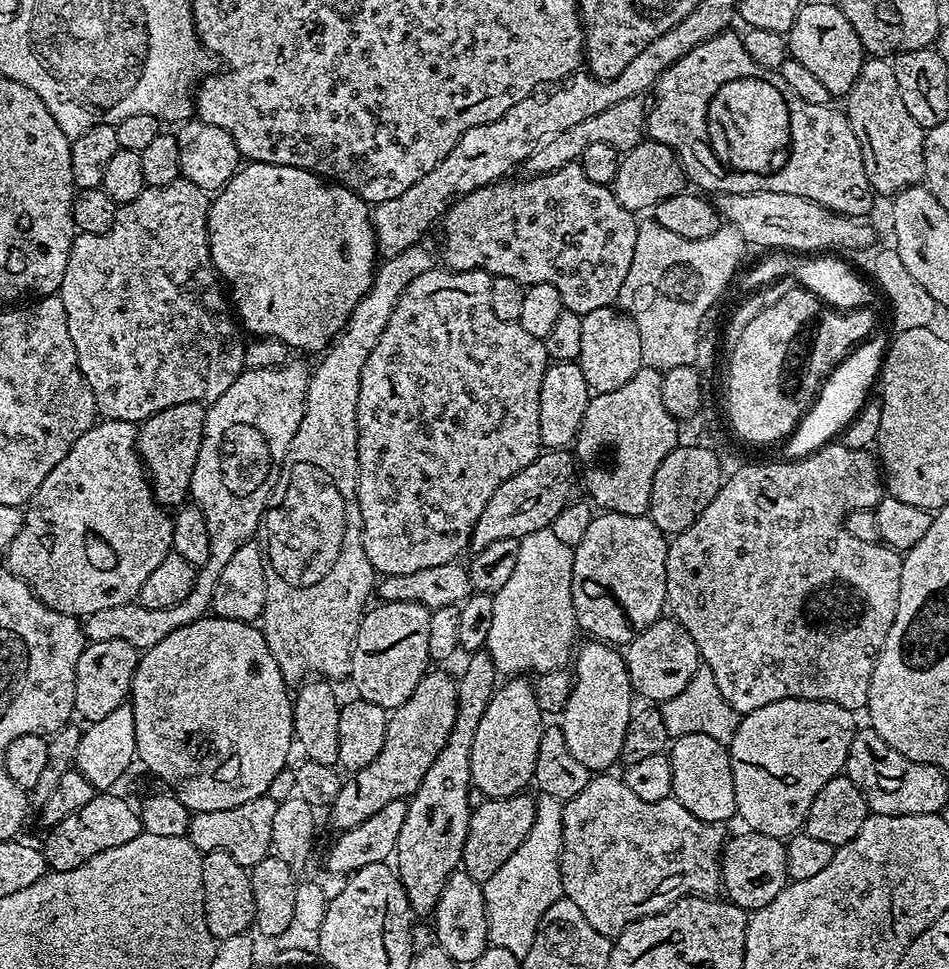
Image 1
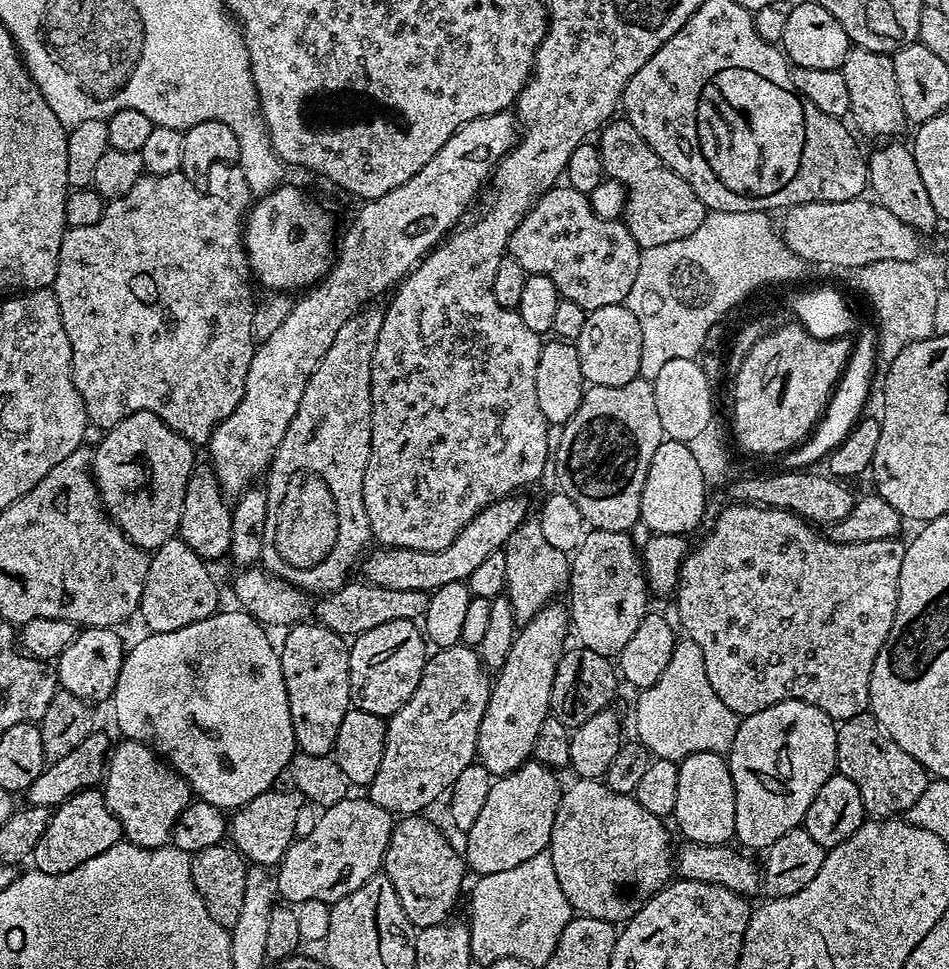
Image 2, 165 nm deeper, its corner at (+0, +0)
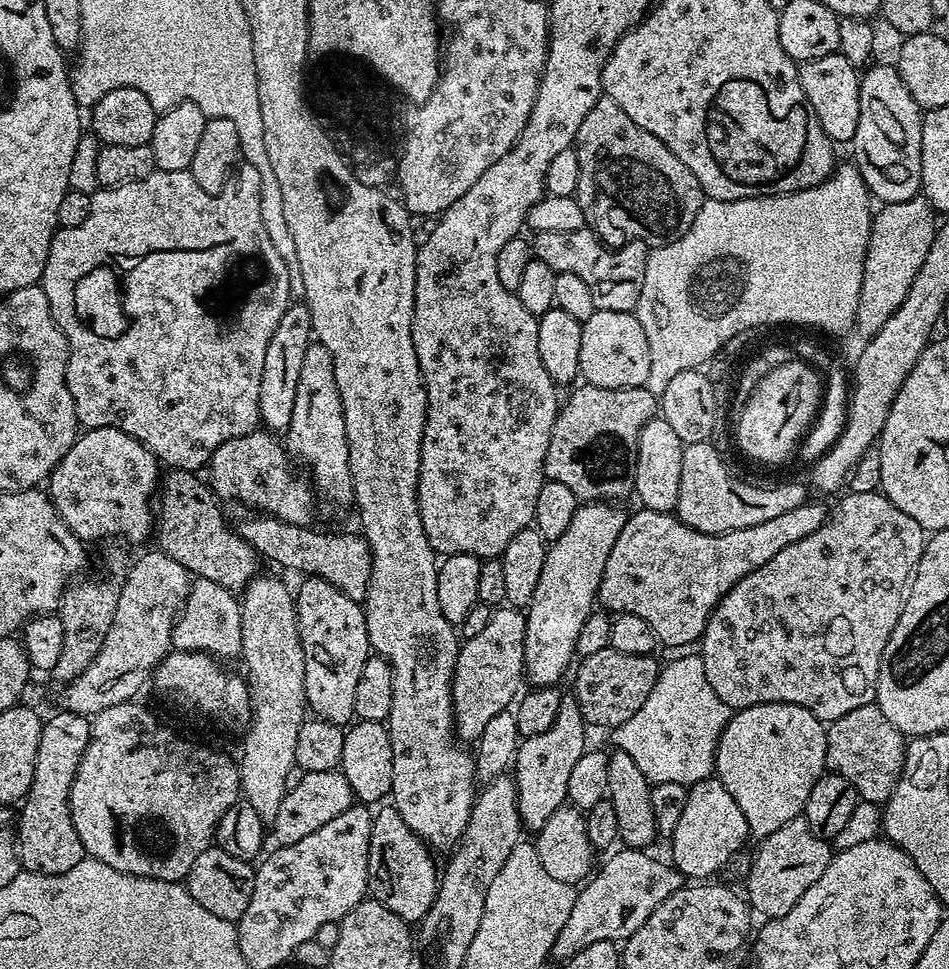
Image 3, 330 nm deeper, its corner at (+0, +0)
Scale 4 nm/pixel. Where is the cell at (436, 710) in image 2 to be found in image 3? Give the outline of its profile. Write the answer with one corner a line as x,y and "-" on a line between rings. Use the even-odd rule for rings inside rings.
500,606
493,611
490,622
486,627
474,634
474,638
464,640
460,646
460,653
456,659
456,669
452,675
452,702
454,705
454,727
457,737
461,741
475,742
479,740
482,730
497,714
509,711
521,691
520,683
525,683
524,674
524,631
525,613
521,609
511,606

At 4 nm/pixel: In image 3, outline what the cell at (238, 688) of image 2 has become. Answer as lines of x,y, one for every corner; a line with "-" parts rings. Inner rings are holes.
169,651
154,673
154,685
168,700
176,704
185,704
212,720
225,720
236,724
239,720
247,721
252,714
252,693
247,679
243,675
235,676
232,672
220,669
221,661
206,652

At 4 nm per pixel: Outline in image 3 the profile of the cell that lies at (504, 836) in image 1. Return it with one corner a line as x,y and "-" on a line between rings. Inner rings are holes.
564,694
560,697
560,709
554,726
542,734
521,739
514,761
514,779
520,822
527,831
529,828
529,833
540,832
542,826
546,826
546,818
550,818
550,814
554,814
554,810
561,808
568,800
570,774
586,750
584,731
584,715
580,712
575,695

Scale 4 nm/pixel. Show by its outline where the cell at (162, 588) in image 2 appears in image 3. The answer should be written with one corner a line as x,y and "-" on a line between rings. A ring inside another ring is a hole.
193,579
188,597
184,599
184,607
180,609
176,624
172,627
173,645
184,652
206,652
217,658
239,657
242,646
240,605
237,593
218,586
218,582

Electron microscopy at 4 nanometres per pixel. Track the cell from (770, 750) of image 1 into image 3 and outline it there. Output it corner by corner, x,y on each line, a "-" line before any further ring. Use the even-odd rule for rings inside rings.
759,704
733,711
728,725
722,730
716,747
715,779
730,790
742,814
746,814
748,831
753,837
763,838
774,834
778,826
797,819
810,798
810,790
826,772
826,742
828,733
825,721
819,720
808,708
797,704

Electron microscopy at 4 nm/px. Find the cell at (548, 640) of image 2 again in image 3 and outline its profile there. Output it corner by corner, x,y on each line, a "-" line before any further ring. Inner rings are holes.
584,502
577,507
564,533
547,545
542,574
524,617
524,674
529,685
559,685
564,671
573,667
578,630
586,626
586,618
597,607
606,558
610,558
610,549
622,534
625,519
626,512
615,503

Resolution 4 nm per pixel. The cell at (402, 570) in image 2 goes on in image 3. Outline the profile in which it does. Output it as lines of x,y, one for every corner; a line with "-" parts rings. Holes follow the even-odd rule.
252,514
249,520
244,520
238,524
240,537
256,551
261,557
273,560
276,564
285,564
288,568
293,568
296,572
304,572
305,577
317,576
330,586
338,586
342,594
351,600
363,601
368,594
368,584
372,581
372,550
363,535
355,534
351,536
348,532
315,532
315,527
291,524
285,520
280,520
275,514

